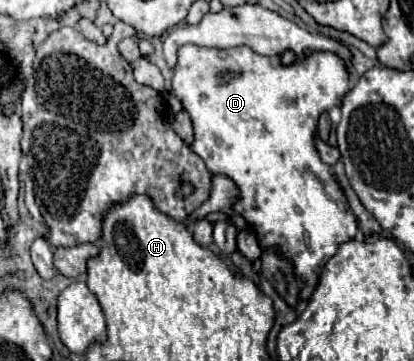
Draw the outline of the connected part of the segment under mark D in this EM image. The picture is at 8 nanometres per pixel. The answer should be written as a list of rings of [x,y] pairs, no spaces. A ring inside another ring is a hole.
[[[183,45],[179,49],[179,61],[175,65],[175,73],[173,73],[173,93],[179,97],[179,101],[183,103],[185,111],[189,113],[191,117],[191,123],[193,123],[193,143],[189,145],[193,153],[197,153],[203,161],[205,161],[205,167],[211,175],[225,175],[229,177],[235,187],[239,189],[239,197],[233,205],[233,209],[245,217],[247,221],[247,231],[255,231],[257,235],[257,241],[261,245],[261,249],[273,249],[275,253],[279,253],[281,257],[289,259],[291,265],[293,265],[293,271],[295,275],[311,285],[311,287],[317,287],[317,281],[319,281],[319,273],[321,273],[321,267],[323,263],[333,257],[335,253],[335,247],[339,247],[341,243],[347,243],[351,241],[351,229],[357,229],[357,217],[355,213],[351,211],[349,203],[347,203],[347,197],[343,193],[343,189],[339,187],[335,175],[331,173],[331,167],[325,165],[321,159],[319,159],[319,153],[315,149],[315,137],[317,137],[317,123],[319,123],[319,115],[323,111],[329,111],[333,109],[335,105],[341,105],[343,97],[349,93],[349,71],[347,71],[347,65],[345,61],[331,53],[331,51],[305,51],[301,53],[291,65],[283,65],[281,63],[281,57],[275,55],[275,57],[265,57],[265,55],[259,55],[255,53],[253,49],[249,47],[233,47],[233,49],[209,49],[209,47],[199,47],[199,45]]]

